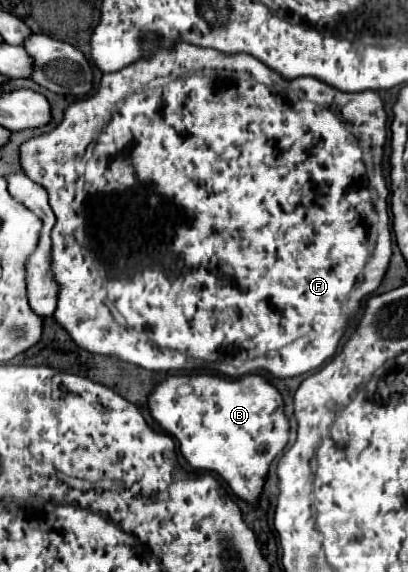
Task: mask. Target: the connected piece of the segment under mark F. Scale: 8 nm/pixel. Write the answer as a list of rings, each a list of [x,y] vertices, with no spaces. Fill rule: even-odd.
[[[151,33],[149,37],[151,37],[149,45],[153,51],[149,57],[141,57],[139,63],[133,63],[131,67],[123,67],[119,73],[103,75],[95,95],[69,103],[67,109],[63,111],[61,123],[55,129],[51,129],[49,133],[43,133],[39,137],[31,137],[19,147],[19,163],[25,171],[25,175],[49,191],[49,205],[57,217],[57,223],[51,231],[51,265],[49,265],[53,281],[59,285],[57,309],[53,313],[53,319],[71,335],[71,339],[81,349],[85,349],[89,353],[105,355],[105,357],[115,357],[119,361],[127,361],[127,363],[133,363],[133,365],[149,371],[194,372],[207,369],[207,371],[233,376],[233,378],[253,373],[253,371],[267,371],[277,379],[297,377],[307,371],[315,371],[317,367],[321,367],[327,359],[331,359],[335,355],[349,319],[353,319],[357,315],[361,299],[365,295],[373,293],[381,285],[381,277],[385,275],[389,261],[391,261],[392,232],[388,199],[390,190],[382,176],[381,181],[368,181],[367,167],[363,163],[361,139],[357,137],[357,133],[361,133],[365,139],[369,139],[369,149],[374,161],[382,159],[383,145],[387,141],[387,129],[385,129],[387,113],[383,109],[383,101],[377,91],[343,93],[313,77],[299,77],[293,81],[283,79],[279,73],[275,73],[273,69],[267,69],[261,61],[257,61],[255,57],[245,55],[245,53],[225,55],[215,49],[201,49],[191,43],[179,43],[173,49],[165,49],[157,41],[153,43],[153,37],[157,37],[157,35]],[[159,75],[171,75],[171,77],[179,77],[179,79],[171,79],[163,87],[146,89]],[[119,101],[123,101],[123,103],[115,111],[115,106]],[[227,113],[233,113],[233,121],[227,119]],[[91,145],[95,146],[91,157],[83,159],[87,147]],[[123,223],[139,223],[139,225],[127,227],[127,231],[125,231],[127,233],[127,259],[125,261],[133,261],[135,267],[133,267],[133,275],[115,277],[115,275],[119,275],[119,271],[123,271]],[[91,263],[95,263],[95,267],[99,267],[99,271],[103,271],[105,287],[103,287],[103,281],[99,279],[99,275],[95,275],[95,273],[91,275]],[[105,291],[107,291],[107,301],[111,301],[115,305],[117,313],[113,313],[112,309],[103,305]]]

